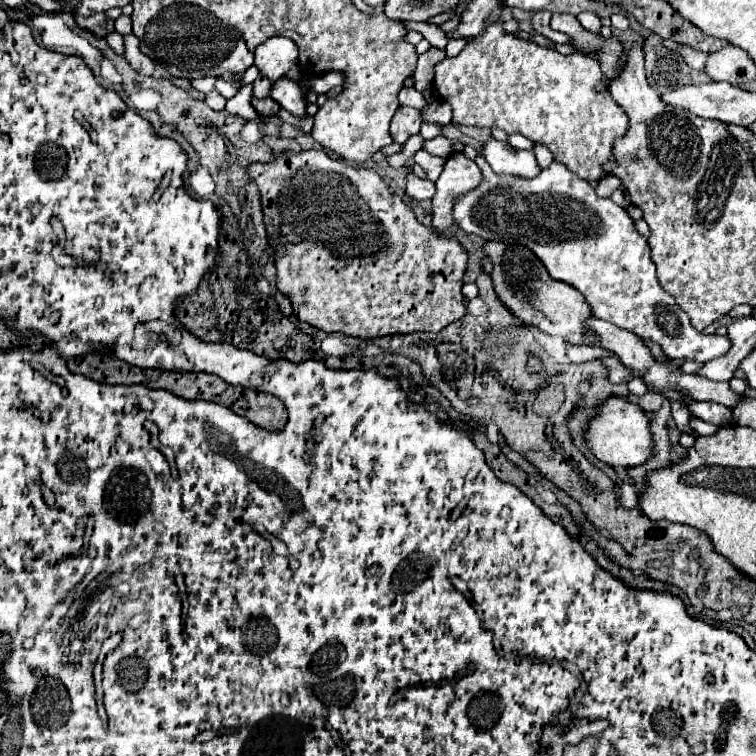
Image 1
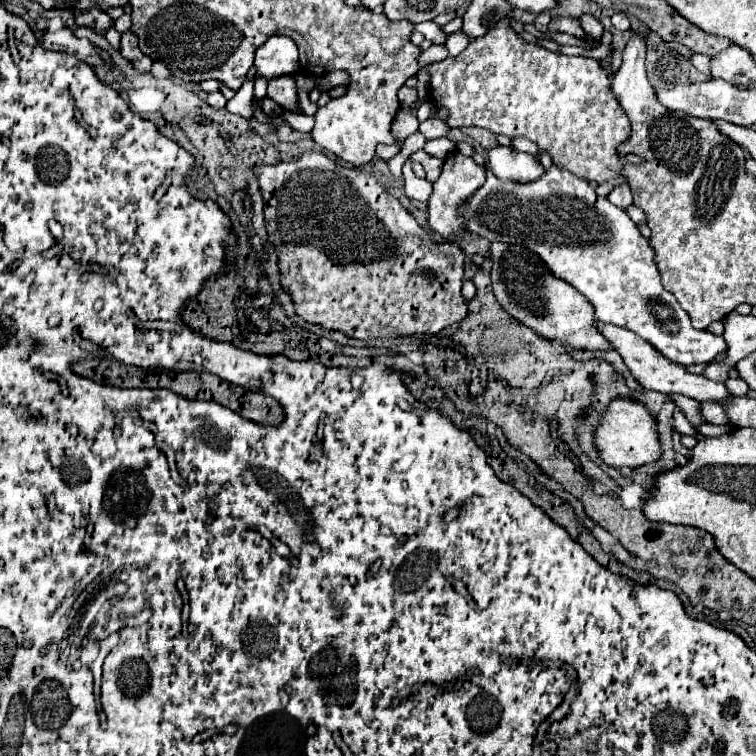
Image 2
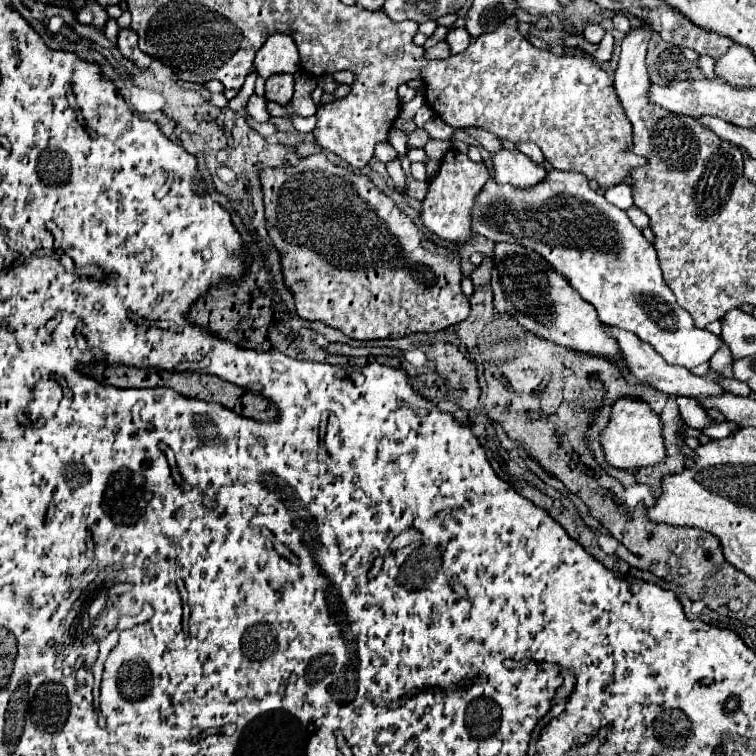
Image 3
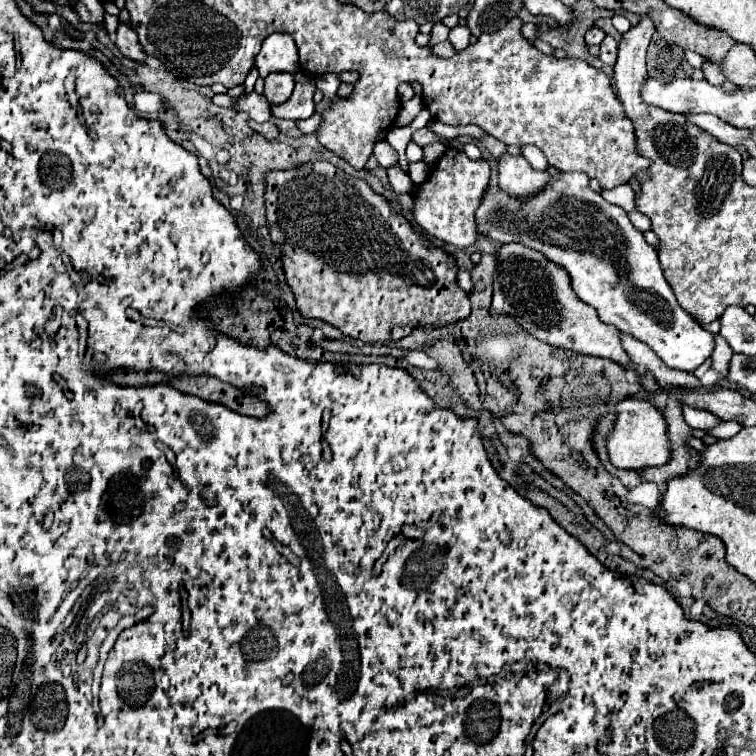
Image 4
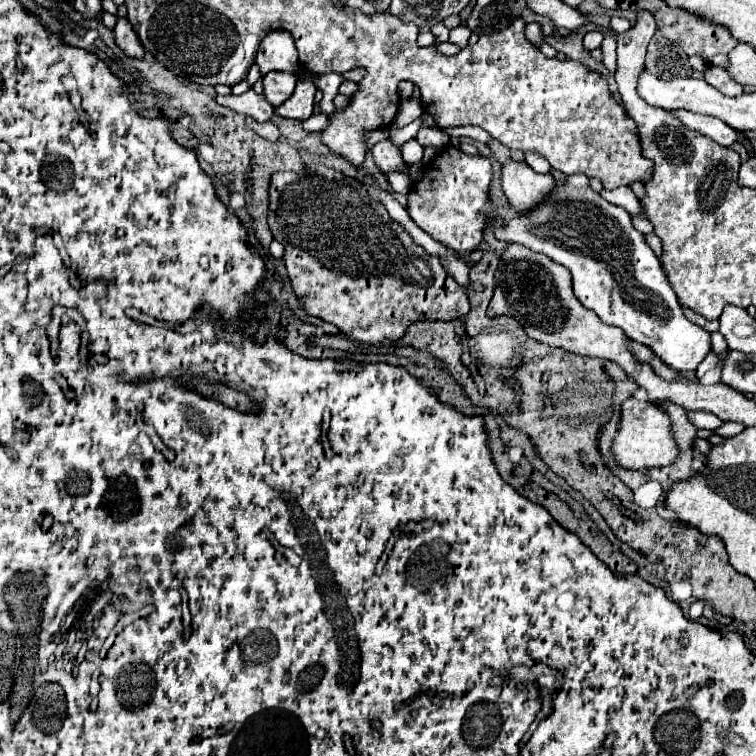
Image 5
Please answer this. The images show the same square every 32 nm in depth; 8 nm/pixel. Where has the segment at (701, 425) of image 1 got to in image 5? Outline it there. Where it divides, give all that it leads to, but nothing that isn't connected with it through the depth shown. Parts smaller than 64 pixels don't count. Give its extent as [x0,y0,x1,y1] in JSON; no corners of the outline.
[712,422,744,438]

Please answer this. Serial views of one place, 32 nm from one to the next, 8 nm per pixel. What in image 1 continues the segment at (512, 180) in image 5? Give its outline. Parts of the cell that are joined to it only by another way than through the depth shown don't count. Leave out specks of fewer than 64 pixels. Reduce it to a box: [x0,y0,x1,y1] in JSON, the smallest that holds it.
[480,138,540,178]

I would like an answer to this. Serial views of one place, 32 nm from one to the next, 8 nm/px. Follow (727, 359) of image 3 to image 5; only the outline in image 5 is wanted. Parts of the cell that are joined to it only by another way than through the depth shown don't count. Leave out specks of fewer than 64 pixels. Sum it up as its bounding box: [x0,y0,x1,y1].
[711,331,729,359]

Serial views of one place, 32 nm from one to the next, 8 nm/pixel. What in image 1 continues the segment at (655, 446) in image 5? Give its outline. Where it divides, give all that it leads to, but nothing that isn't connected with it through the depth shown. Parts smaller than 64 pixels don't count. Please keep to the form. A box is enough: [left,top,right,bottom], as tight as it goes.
[584,396,652,468]

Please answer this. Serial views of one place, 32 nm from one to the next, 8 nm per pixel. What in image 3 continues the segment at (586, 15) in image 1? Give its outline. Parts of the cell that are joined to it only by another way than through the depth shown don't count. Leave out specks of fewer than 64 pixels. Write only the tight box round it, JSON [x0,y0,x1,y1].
[584,22,604,44]

